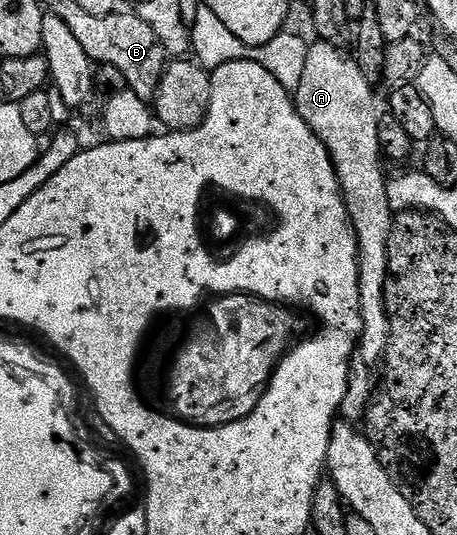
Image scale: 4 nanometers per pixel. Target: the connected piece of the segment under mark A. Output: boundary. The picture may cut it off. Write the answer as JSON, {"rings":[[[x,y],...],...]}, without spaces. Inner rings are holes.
{"rings":[[[317,41],[309,48],[307,69],[303,69],[303,81],[299,81],[299,89],[295,93],[299,117],[303,117],[319,141],[323,141],[335,165],[349,219],[353,222],[353,232],[357,234],[359,307],[363,329],[356,354],[370,365],[380,364],[384,360],[391,333],[391,321],[385,304],[385,286],[389,280],[387,245],[391,241],[395,218],[391,201],[387,201],[387,189],[391,183],[385,180],[386,164],[379,145],[382,112],[377,111],[373,87],[371,80],[363,77],[352,54],[330,43]]]}

